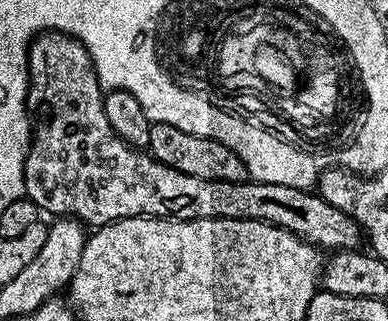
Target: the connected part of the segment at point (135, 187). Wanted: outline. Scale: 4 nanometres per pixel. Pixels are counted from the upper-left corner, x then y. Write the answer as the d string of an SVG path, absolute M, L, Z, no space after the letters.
M41 32L31 42L27 57L27 110L33 117L33 131L31 133L31 145L25 158L25 196L32 200L44 213L52 212L55 218L74 218L87 226L102 226L111 223L112 220L124 220L134 216L161 216L168 220L260 220L266 224L272 224L278 228L289 230L297 238L315 245L320 250L355 250L360 247L361 229L359 223L349 214L337 210L335 206L329 206L314 191L306 188L294 188L293 186L273 186L272 184L257 184L254 182L225 182L224 180L210 180L209 178L197 178L193 174L181 174L181 170L173 170L173 166L165 166L160 160L143 150L136 150L133 145L125 143L109 126L109 118L105 118L105 106L103 105L104 89L101 87L93 62L85 50L85 46L75 37L64 32Z

